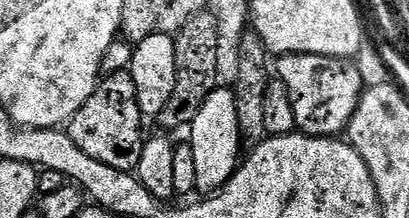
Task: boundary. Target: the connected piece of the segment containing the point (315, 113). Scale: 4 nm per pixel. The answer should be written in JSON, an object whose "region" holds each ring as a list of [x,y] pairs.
{"region":[[[282,55],[275,62],[276,71],[292,102],[295,130],[306,135],[343,136],[358,109],[360,96],[366,90],[359,69],[351,67],[351,62],[332,59],[328,55]]]}

